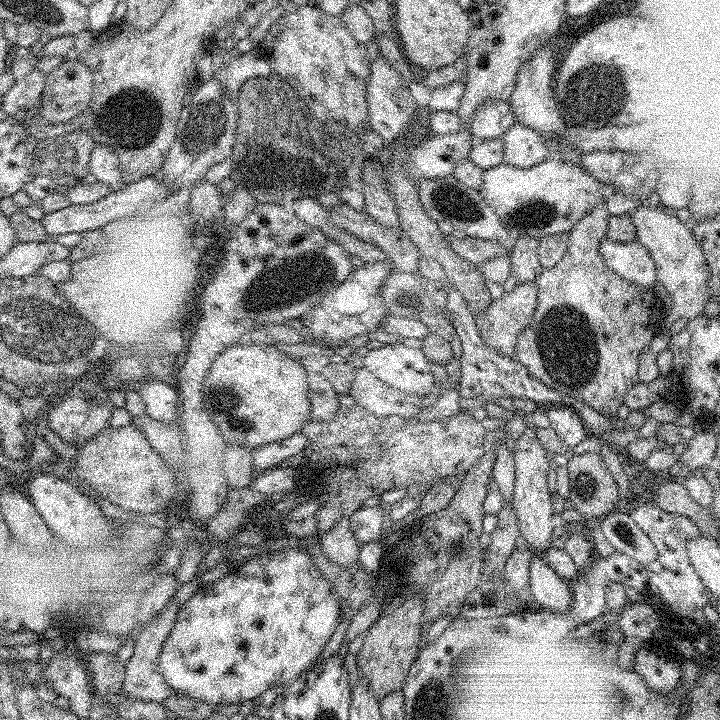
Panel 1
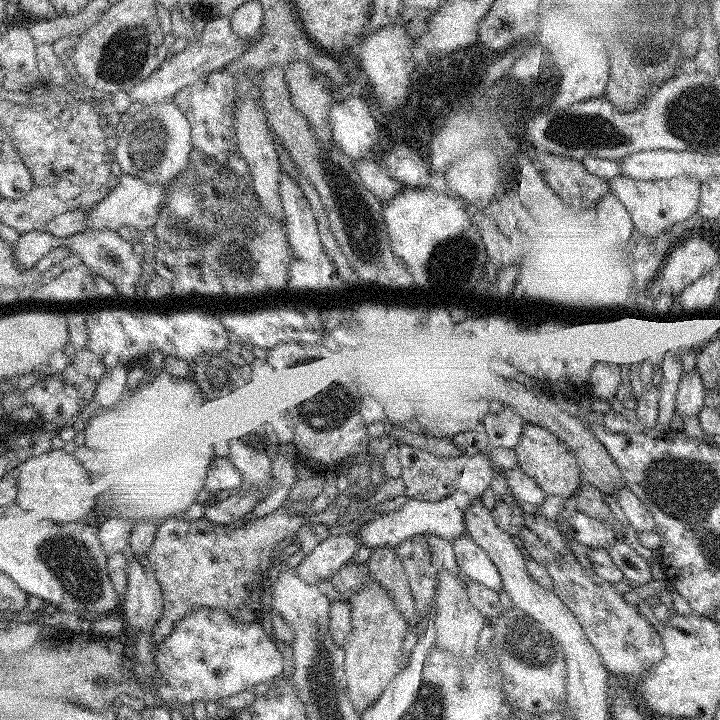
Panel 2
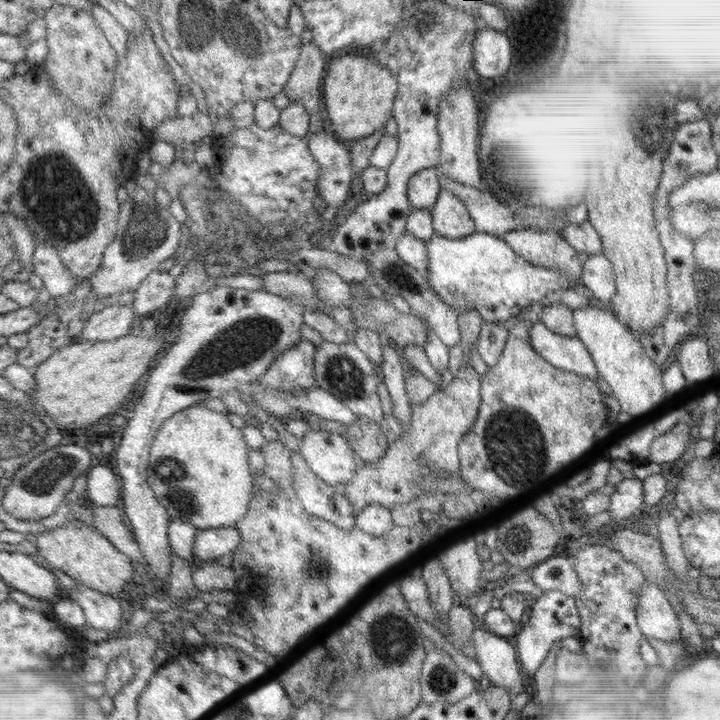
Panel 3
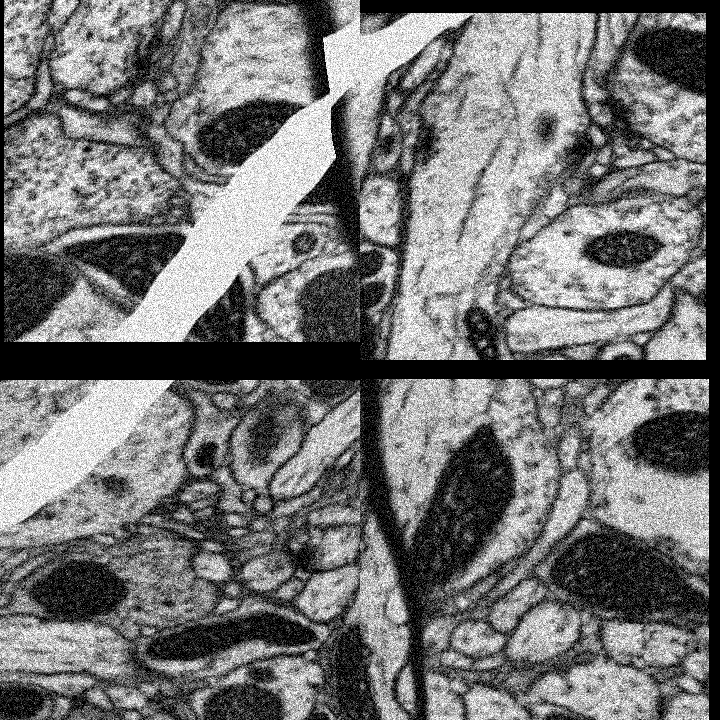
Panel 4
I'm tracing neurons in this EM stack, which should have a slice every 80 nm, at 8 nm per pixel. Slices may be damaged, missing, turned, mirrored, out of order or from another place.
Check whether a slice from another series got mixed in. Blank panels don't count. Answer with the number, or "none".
4

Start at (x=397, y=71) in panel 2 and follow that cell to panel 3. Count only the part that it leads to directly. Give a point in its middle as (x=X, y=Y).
(x=423, y=188)

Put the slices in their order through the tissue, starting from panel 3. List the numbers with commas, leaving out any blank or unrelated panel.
3, 1, 2

